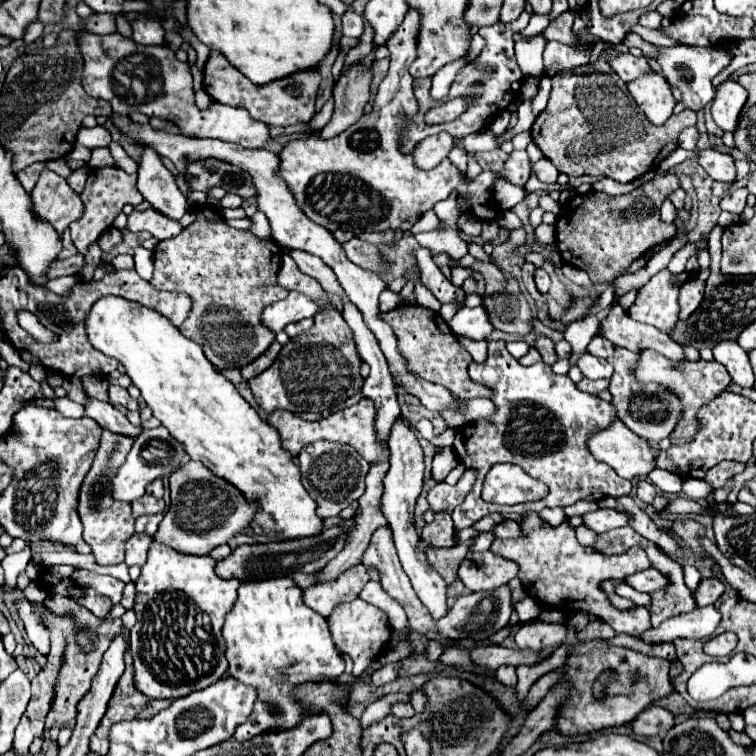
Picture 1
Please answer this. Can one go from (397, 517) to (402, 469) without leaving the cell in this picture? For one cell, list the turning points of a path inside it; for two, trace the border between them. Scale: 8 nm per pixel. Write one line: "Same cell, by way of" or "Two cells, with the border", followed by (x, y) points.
Same cell, by way of (393, 493)

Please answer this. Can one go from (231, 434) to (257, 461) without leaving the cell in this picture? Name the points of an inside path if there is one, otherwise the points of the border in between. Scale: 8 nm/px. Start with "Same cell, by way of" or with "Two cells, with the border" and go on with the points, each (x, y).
Same cell, by way of (244, 446)

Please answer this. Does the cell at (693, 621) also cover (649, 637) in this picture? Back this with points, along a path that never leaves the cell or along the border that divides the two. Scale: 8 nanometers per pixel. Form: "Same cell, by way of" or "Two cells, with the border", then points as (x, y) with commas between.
Same cell, by way of (672, 630)

